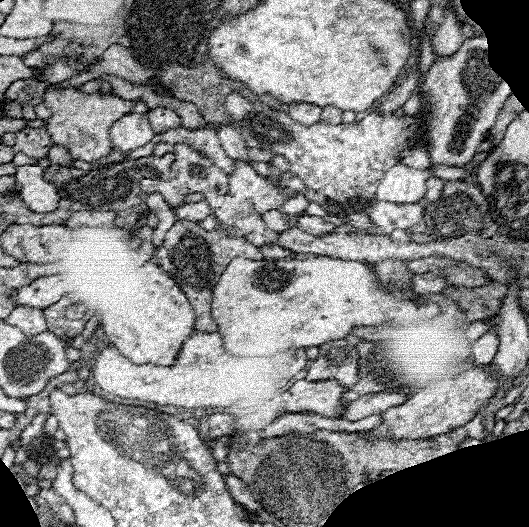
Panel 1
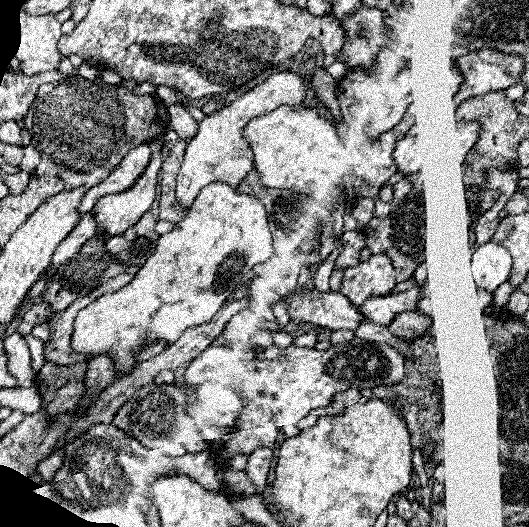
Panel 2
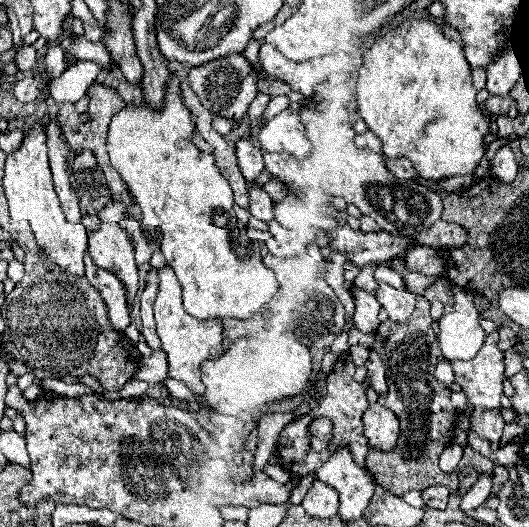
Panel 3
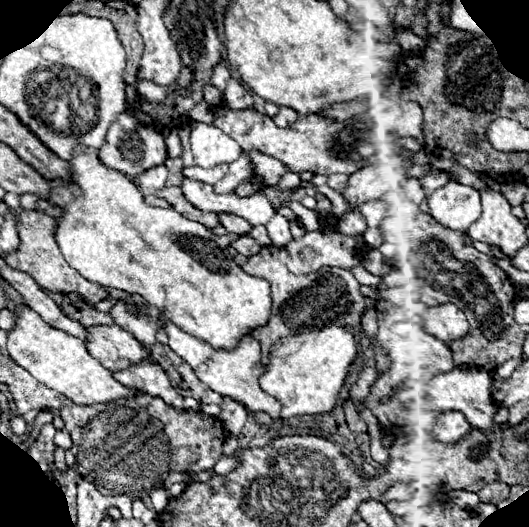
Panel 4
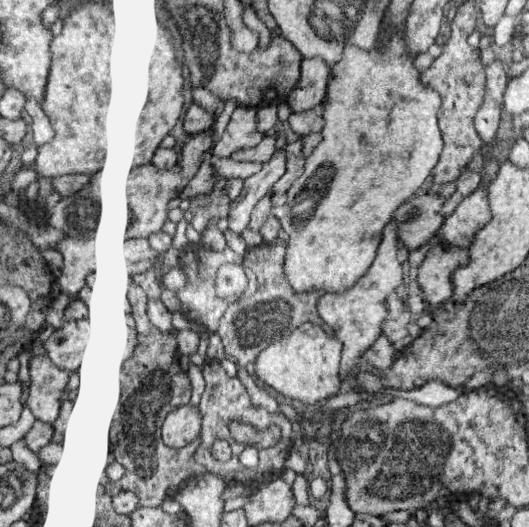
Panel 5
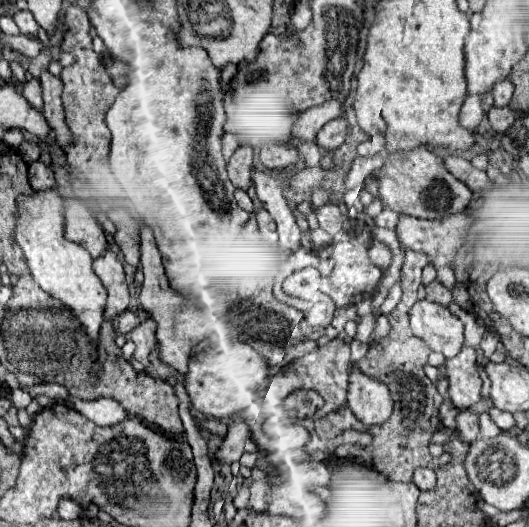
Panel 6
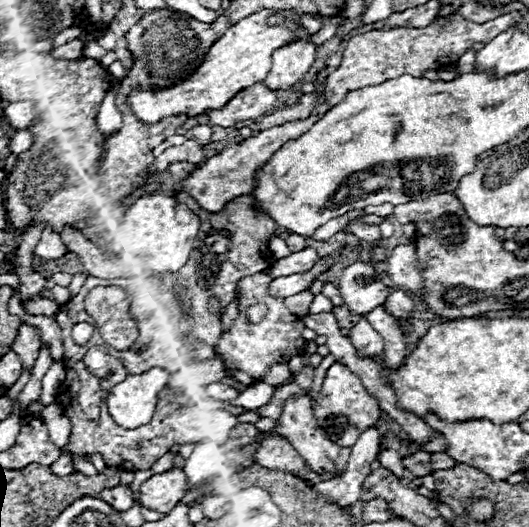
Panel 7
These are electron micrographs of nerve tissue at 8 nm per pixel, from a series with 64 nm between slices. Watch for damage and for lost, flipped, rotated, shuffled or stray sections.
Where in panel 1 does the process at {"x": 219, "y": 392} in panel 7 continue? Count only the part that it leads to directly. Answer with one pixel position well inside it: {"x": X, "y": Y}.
{"x": 193, "y": 174}

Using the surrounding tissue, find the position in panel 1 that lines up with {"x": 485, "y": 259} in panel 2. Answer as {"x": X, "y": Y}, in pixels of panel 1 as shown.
{"x": 126, "y": 142}

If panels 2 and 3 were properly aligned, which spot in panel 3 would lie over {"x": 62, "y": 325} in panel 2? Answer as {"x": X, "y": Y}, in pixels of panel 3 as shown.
{"x": 100, "y": 133}

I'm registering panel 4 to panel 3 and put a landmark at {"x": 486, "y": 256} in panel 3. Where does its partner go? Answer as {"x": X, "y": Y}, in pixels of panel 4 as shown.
{"x": 445, "y": 116}

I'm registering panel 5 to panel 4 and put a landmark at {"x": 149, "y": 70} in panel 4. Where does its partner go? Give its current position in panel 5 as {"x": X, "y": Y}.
{"x": 256, "y": 36}

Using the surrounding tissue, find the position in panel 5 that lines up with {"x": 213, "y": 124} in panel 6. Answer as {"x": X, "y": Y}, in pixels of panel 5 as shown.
{"x": 323, "y": 121}

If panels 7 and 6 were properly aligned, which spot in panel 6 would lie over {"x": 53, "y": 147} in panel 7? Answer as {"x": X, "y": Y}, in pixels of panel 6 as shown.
{"x": 105, "y": 478}

